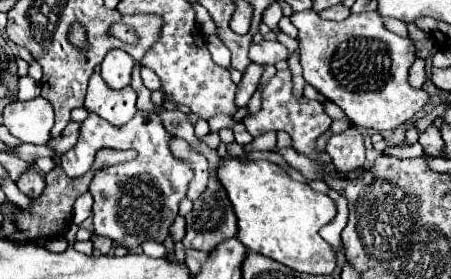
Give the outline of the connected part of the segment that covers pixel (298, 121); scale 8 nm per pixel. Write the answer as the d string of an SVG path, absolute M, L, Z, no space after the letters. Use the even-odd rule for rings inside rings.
M278 71L270 83L262 91L262 107L258 113L248 113L244 117L244 125L253 136L260 136L268 131L286 131L294 139L294 149L302 155L308 155L310 159L316 159L314 155L314 143L316 137L328 131L330 127L330 117L324 113L322 103L310 101L310 99L296 99L292 95L292 77L290 71Z

